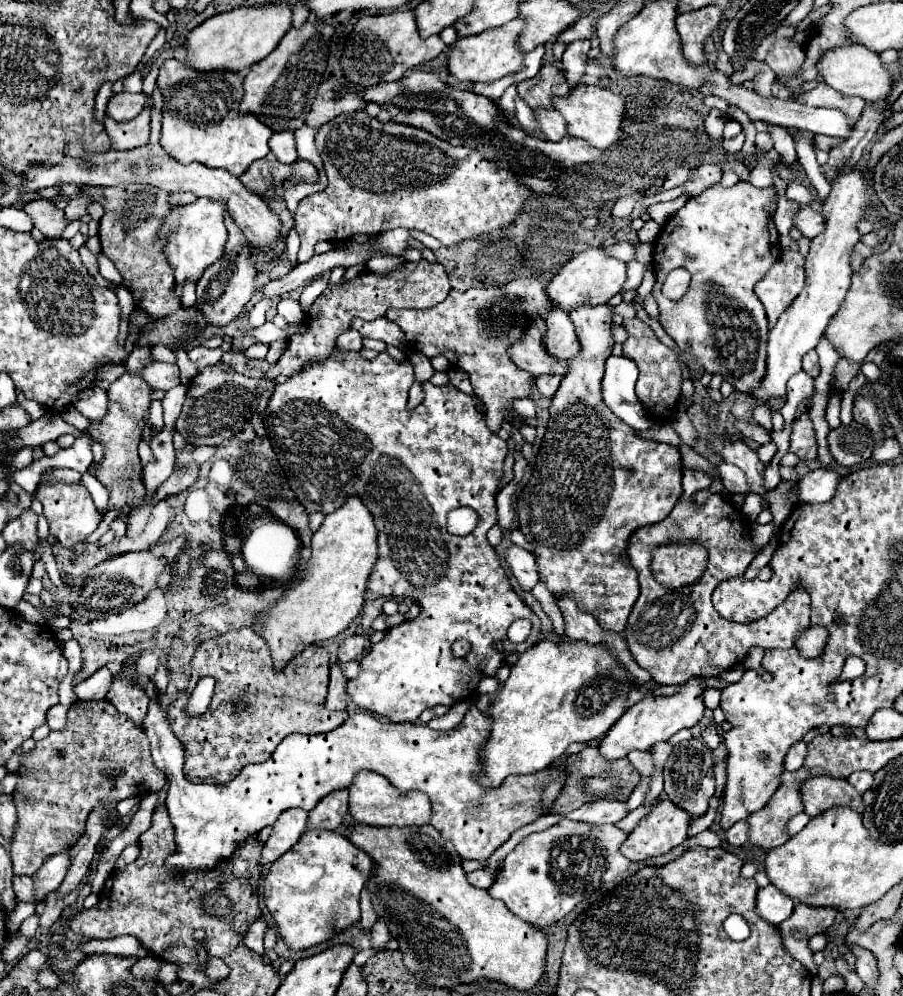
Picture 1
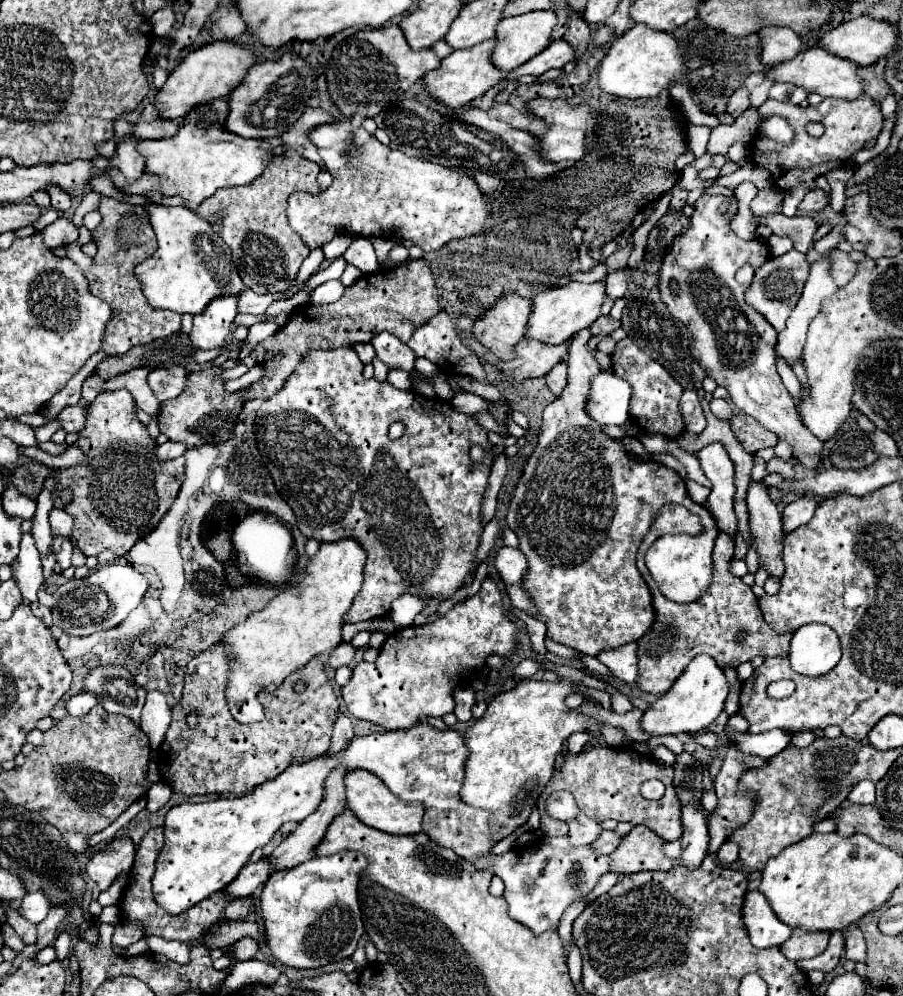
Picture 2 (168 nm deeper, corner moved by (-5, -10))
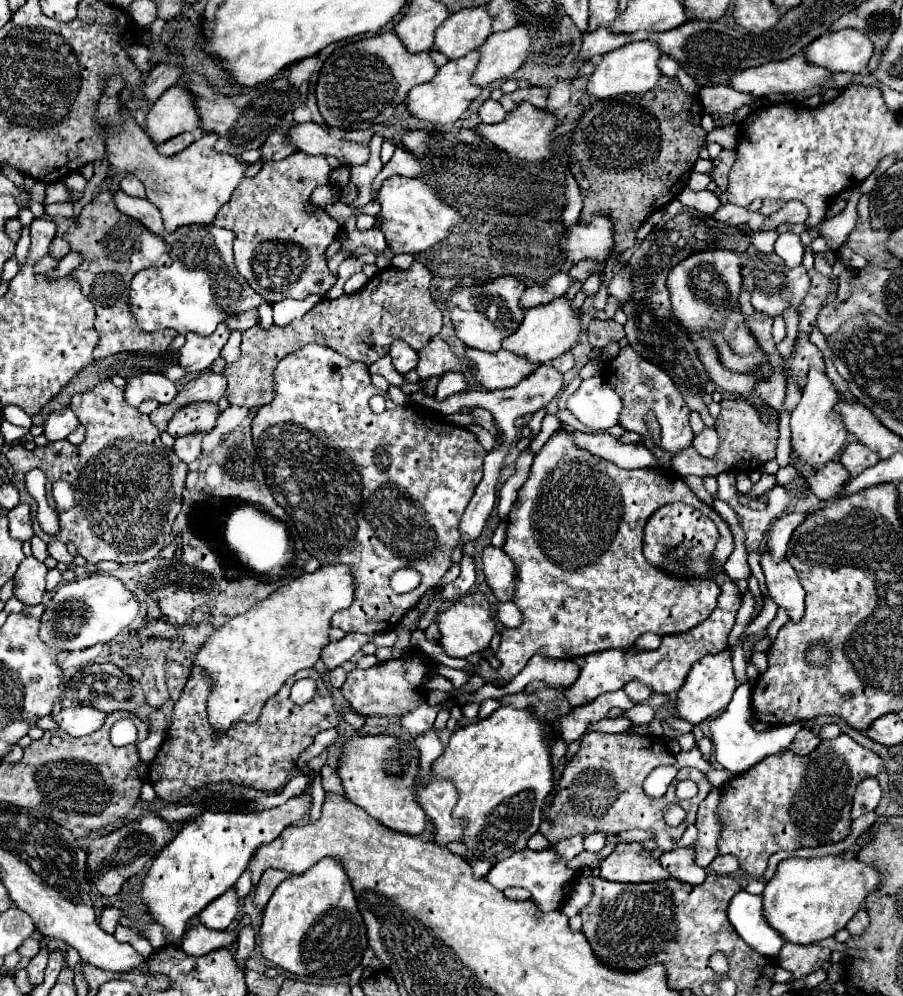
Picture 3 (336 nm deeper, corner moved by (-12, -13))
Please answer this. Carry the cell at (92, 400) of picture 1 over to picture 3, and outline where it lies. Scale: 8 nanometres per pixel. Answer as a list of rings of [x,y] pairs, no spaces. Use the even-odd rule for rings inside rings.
[[[70,408],[52,412],[44,424],[44,434],[48,436],[48,440],[56,442],[56,440],[64,440],[68,438],[68,434],[72,434],[76,428],[80,426],[76,414]]]

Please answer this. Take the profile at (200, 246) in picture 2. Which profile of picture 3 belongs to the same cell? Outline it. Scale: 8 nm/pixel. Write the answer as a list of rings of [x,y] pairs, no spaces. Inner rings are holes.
[[[116,192],[116,206],[120,212],[140,220],[150,232],[162,236],[170,246],[172,264],[164,268],[148,268],[140,270],[132,284],[130,284],[130,308],[146,332],[174,328],[178,334],[198,332],[208,336],[216,330],[216,326],[236,312],[244,312],[248,308],[258,308],[262,304],[262,296],[246,284],[244,276],[236,270],[234,256],[232,256],[232,242],[234,236],[230,230],[216,228],[214,224],[208,226],[182,226],[174,234],[164,230],[162,216],[154,208],[154,204],[146,198],[132,198],[124,192]],[[190,230],[190,244],[184,246],[184,236]]]

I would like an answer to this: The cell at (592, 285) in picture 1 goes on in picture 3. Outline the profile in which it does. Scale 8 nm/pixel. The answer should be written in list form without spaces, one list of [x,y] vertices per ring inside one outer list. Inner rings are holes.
[[[560,296],[560,298],[556,298],[548,304],[528,308],[518,332],[508,336],[508,340],[504,340],[504,350],[518,352],[522,356],[528,356],[528,360],[536,360],[536,362],[542,362],[542,364],[552,362],[554,358],[572,350],[578,344],[578,340],[582,336],[580,320],[582,320],[580,310],[574,310],[572,300],[568,300],[564,296]]]

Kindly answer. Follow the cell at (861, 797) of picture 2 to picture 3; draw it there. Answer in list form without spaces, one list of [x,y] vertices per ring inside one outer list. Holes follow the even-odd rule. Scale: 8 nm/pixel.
[[[866,778],[858,784],[856,794],[854,794],[854,804],[852,804],[852,820],[858,816],[864,816],[868,812],[874,812],[878,802],[882,798],[882,790],[876,782],[876,778]]]

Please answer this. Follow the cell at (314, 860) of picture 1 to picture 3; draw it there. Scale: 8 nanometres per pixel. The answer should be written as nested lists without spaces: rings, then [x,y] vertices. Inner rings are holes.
[[[324,858],[304,874],[284,880],[268,900],[260,928],[266,960],[300,976],[336,978],[350,974],[368,948],[366,926],[356,908],[350,878],[336,858]]]

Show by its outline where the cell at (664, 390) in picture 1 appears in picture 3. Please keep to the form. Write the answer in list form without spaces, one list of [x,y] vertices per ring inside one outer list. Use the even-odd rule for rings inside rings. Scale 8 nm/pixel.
[[[626,346],[620,350],[620,354],[616,358],[612,358],[606,366],[604,366],[604,376],[608,380],[608,384],[620,392],[622,400],[624,400],[624,412],[620,414],[620,426],[624,426],[626,430],[630,432],[638,432],[644,436],[644,446],[646,448],[652,448],[652,452],[656,452],[656,456],[660,456],[660,464],[664,468],[670,466],[670,460],[672,456],[676,456],[678,452],[682,452],[684,448],[690,448],[692,446],[692,428],[688,424],[688,414],[690,414],[690,408],[688,404],[684,402],[680,390],[674,386],[674,382],[670,380],[668,374],[664,374],[658,366],[654,366],[652,362],[644,360],[642,356],[638,356],[632,346]],[[648,412],[654,412],[656,414],[656,420],[662,428],[662,438],[660,442],[654,442],[652,440],[652,434],[648,432],[648,426],[644,422],[644,416]]]

